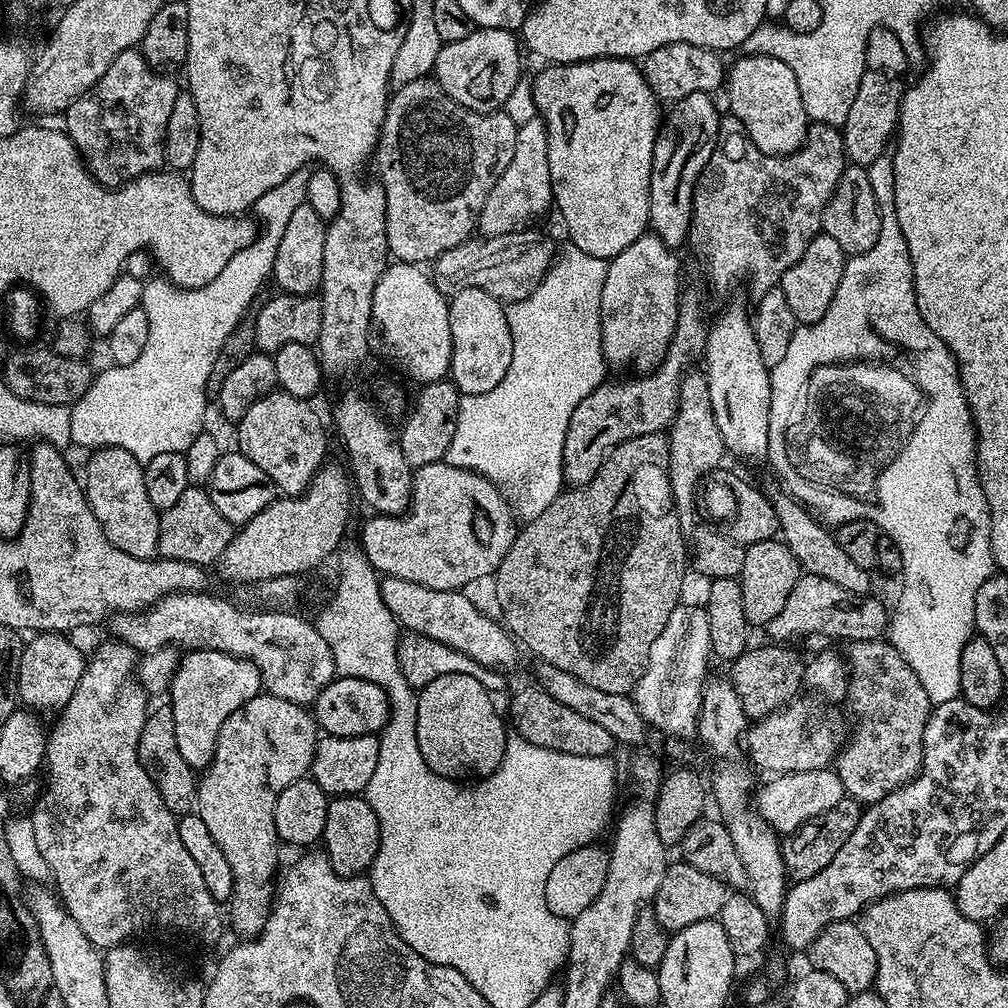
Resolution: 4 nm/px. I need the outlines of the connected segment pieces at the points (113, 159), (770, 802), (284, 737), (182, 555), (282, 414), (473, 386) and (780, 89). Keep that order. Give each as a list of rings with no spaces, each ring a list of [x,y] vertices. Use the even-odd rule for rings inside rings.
[[[127,48],[110,62],[110,70],[98,78],[94,87],[63,113],[68,137],[99,184],[118,188],[164,164],[166,122],[170,122],[174,98],[182,88],[160,72],[163,71],[149,65],[143,51]]]
[[[831,767],[818,770],[802,770],[777,775],[769,784],[759,785],[754,796],[754,807],[762,819],[778,834],[791,834],[818,814],[838,806],[846,799],[846,793],[838,774]]]
[[[261,691],[259,696],[250,698],[250,702],[238,706],[238,710],[234,710],[234,714],[230,714],[230,718],[226,718],[226,722],[222,722],[222,726],[218,730],[212,762],[207,768],[203,769],[202,775],[199,777],[196,785],[195,811],[202,818],[202,822],[206,822],[206,830],[210,830],[214,842],[218,842],[218,850],[222,850],[222,854],[226,854],[226,862],[230,862],[230,870],[232,871],[232,890],[230,893],[230,899],[232,899],[232,928],[240,935],[240,938],[259,937],[268,922],[268,916],[272,913],[274,903],[272,879],[276,876],[276,863],[280,860],[280,848],[282,849],[282,841],[276,835],[276,827],[274,826],[274,806],[278,802],[278,794],[282,794],[282,790],[286,786],[305,779],[309,775],[312,762],[316,759],[317,743],[316,717],[305,705],[286,702],[286,698],[278,698],[277,696],[271,696],[269,692]]]
[[[190,486],[174,506],[160,512],[159,555],[165,560],[212,566],[229,546],[233,535],[233,524],[218,514],[218,506],[214,506],[207,491],[200,486]]]
[[[273,390],[258,398],[238,422],[239,451],[250,458],[254,466],[262,466],[277,489],[289,497],[306,493],[316,472],[326,463],[328,436],[312,406],[307,400],[294,398],[294,394]]]
[[[466,287],[449,299],[451,370],[449,377],[461,395],[473,396],[494,390],[513,362],[514,344],[505,305],[486,290]]]
[[[741,55],[736,65],[731,65],[726,76],[728,104],[740,119],[739,127],[758,150],[771,156],[789,156],[804,145],[810,121],[806,106],[802,104],[802,90],[798,90],[798,78],[786,62],[769,56]]]

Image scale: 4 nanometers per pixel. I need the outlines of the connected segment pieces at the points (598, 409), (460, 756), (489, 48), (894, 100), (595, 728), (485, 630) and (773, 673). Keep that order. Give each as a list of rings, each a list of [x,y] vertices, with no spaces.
[[[685,299],[680,305],[676,333],[659,368],[647,374],[636,374],[633,380],[600,384],[574,406],[564,443],[564,478],[569,485],[590,482],[590,478],[598,474],[604,459],[622,442],[642,434],[664,432],[671,425],[680,401],[680,379],[689,371],[691,360],[699,361],[703,357],[709,327],[709,321],[704,321],[703,310],[694,301]]]
[[[450,673],[432,680],[417,693],[416,701],[416,720],[415,720],[415,736],[418,738],[418,748],[422,753],[422,758],[432,770],[439,776],[455,777],[460,770],[470,770],[476,772],[475,775],[485,776],[500,767],[500,762],[505,754],[505,746],[508,744],[508,730],[498,712],[498,708],[494,702],[495,697],[487,690],[476,678],[466,674]]]
[[[476,28],[459,42],[441,43],[434,79],[454,102],[475,112],[494,112],[503,109],[510,90],[522,79],[520,52],[521,45],[509,29]]]
[[[869,67],[858,82],[858,94],[850,106],[850,115],[842,126],[844,150],[847,159],[856,166],[867,166],[889,151],[900,122],[900,101],[904,99],[905,89],[900,88],[899,79],[888,75],[878,67]]]
[[[538,686],[518,691],[512,698],[510,712],[515,731],[532,745],[573,754],[574,757],[604,757],[613,751],[612,748],[615,749],[615,740],[607,730],[570,707],[562,706],[562,702],[550,697],[548,692]]]
[[[384,576],[381,581],[378,584],[379,603],[383,611],[385,608],[404,630],[449,644],[488,668],[507,670],[515,666],[517,641],[503,623],[495,624],[470,597],[464,596],[468,594],[460,590],[430,590],[430,586],[393,576]]]
[[[767,642],[761,648],[749,647],[738,659],[731,661],[732,676],[730,683],[732,689],[738,694],[742,702],[745,717],[753,721],[763,720],[765,716],[772,715],[797,695],[800,683],[805,683],[804,665],[805,657],[800,657],[792,646],[781,646],[776,642]]]

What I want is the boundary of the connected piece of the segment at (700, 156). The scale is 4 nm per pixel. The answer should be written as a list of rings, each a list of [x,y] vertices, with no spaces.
[[[699,92],[675,101],[671,105],[672,113],[663,117],[660,130],[656,133],[650,174],[648,223],[656,237],[673,250],[685,247],[692,221],[692,199],[696,193],[696,184],[722,136],[720,112],[712,99],[709,93]]]

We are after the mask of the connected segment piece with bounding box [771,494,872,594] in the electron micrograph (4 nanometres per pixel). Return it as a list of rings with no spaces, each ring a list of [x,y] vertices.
[[[795,496],[771,497],[774,506],[774,514],[778,518],[778,532],[784,545],[792,551],[794,558],[799,562],[801,569],[809,576],[826,578],[830,582],[842,586],[842,590],[851,592],[867,593],[872,584],[869,569],[858,566],[838,546],[835,535],[805,505],[801,504]]]

